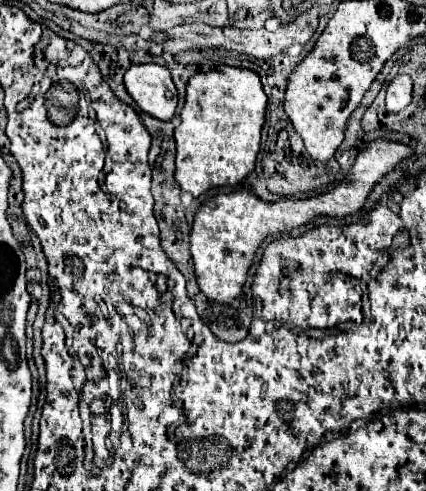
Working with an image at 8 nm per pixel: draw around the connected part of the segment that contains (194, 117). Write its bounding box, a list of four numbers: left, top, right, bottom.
[175,65,267,197]

